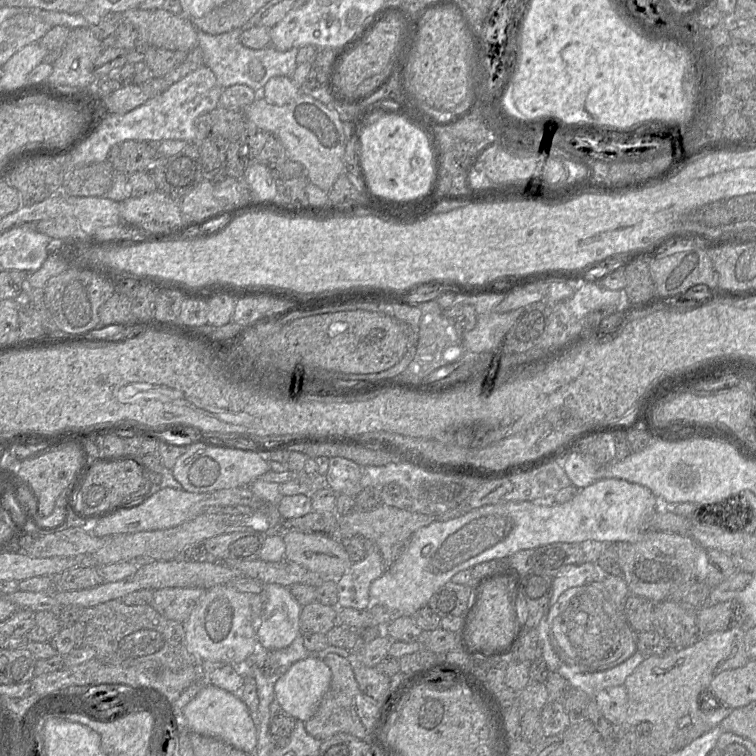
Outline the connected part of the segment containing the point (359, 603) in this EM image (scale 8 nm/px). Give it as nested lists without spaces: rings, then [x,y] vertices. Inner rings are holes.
[[[379,548],[362,561],[352,563],[350,568],[336,579],[338,603],[337,608],[355,608],[368,610],[372,604],[370,585],[385,572],[385,565]]]

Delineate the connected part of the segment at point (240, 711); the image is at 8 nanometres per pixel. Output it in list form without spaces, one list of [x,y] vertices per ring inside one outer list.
[[[209,683],[183,708],[183,715],[188,730],[220,739],[248,755],[254,755],[258,731],[246,704],[238,695]]]

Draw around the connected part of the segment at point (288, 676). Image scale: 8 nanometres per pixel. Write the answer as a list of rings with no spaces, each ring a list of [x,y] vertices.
[[[318,657],[295,662],[275,683],[280,706],[294,719],[306,722],[316,712],[332,679],[330,668]]]

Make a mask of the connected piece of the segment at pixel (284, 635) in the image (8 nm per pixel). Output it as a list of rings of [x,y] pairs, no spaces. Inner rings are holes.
[[[264,584],[265,606],[256,631],[259,646],[267,650],[288,647],[301,634],[302,606],[289,588],[279,584]]]

